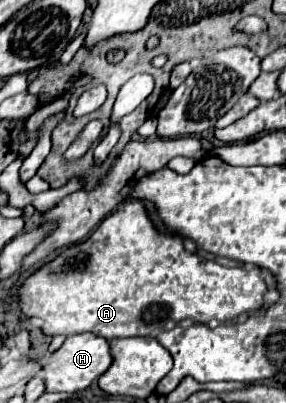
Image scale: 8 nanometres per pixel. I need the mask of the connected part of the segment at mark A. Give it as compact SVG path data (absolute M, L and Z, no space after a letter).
M132 200L110 214L98 230L78 246L66 248L58 258L32 274L20 290L20 306L24 318L42 318L42 332L48 336L56 334L80 334L92 332L104 338L122 336L150 336L168 326L168 322L192 320L208 324L210 320L228 322L240 314L256 312L264 306L266 282L262 280L262 268L254 266L244 270L240 266L224 268L214 260L200 260L196 252L184 248L184 238L176 234L158 232L152 218L148 216L142 200Z

